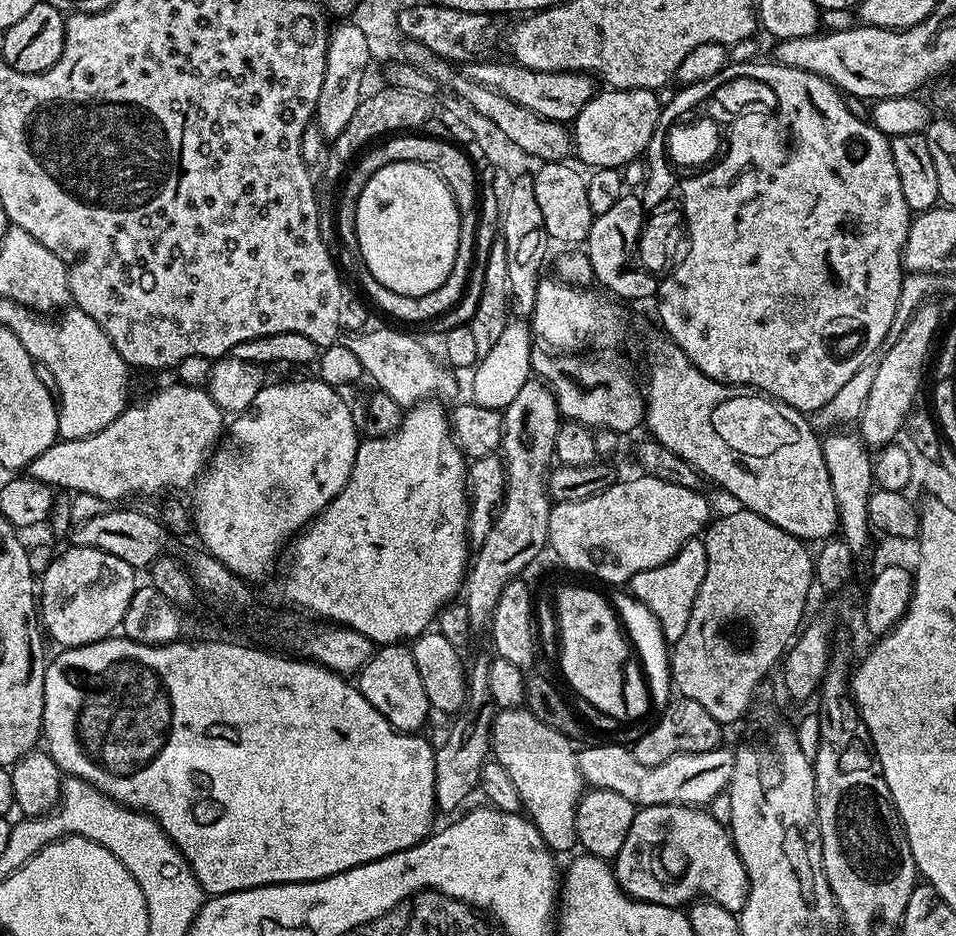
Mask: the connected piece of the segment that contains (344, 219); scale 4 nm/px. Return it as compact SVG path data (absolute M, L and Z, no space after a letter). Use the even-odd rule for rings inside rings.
M424 134L389 135L383 142L369 147L351 165L350 171L342 184L344 193L340 196L340 209L336 212L336 228L340 231L341 238L349 246L356 243L356 203L358 202L358 194L362 194L362 186L366 186L366 182L374 174L378 174L378 170L382 170L382 166L390 166L394 162L418 162L419 164L425 164L428 168L433 168L446 182L446 186L450 190L450 194L454 198L460 213L468 214L468 212L475 213L477 211L476 177L478 177L478 171L475 165L472 164L465 149L460 146L455 148L448 140L435 140L432 136L420 135Z

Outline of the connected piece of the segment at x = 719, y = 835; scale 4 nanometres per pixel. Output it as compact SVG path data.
M663 804L640 808L630 826L630 834L626 834L626 842L622 842L622 850L614 861L616 880L636 900L680 908L691 905L700 897L739 914L746 906L748 897L746 866L742 866L742 858L738 858L731 831L721 824L700 806L687 808L681 804Z

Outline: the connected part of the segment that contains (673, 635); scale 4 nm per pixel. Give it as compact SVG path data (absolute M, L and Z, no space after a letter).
M697 538L686 542L682 550L678 550L678 554L670 558L670 562L654 566L654 570L642 570L634 574L630 582L630 592L658 618L666 640L675 642L682 638L690 622L690 610L694 610L694 598L698 598L702 578L706 578L706 546L703 539Z

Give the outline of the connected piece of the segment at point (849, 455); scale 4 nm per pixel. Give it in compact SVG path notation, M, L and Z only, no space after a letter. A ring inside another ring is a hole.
M832 430L823 437L820 449L826 462L826 474L830 474L830 487L834 490L834 502L840 515L839 535L848 543L853 554L871 542L874 529L868 522L868 502L874 491L872 478L873 453L859 435L852 430Z

